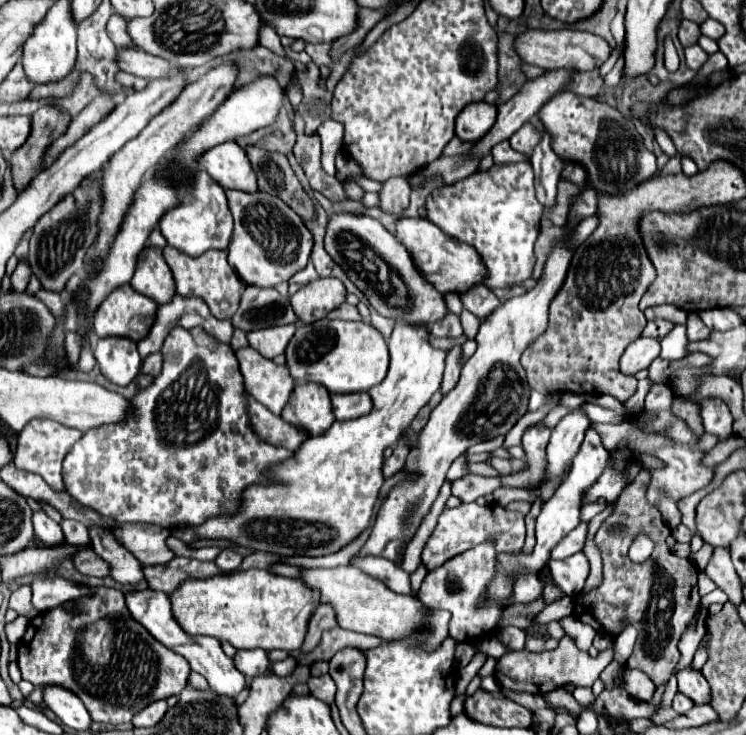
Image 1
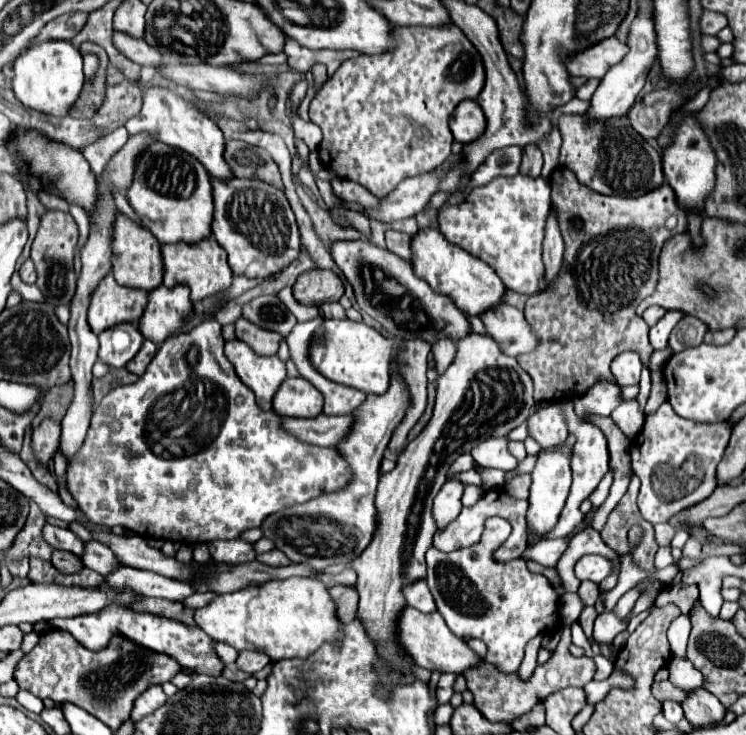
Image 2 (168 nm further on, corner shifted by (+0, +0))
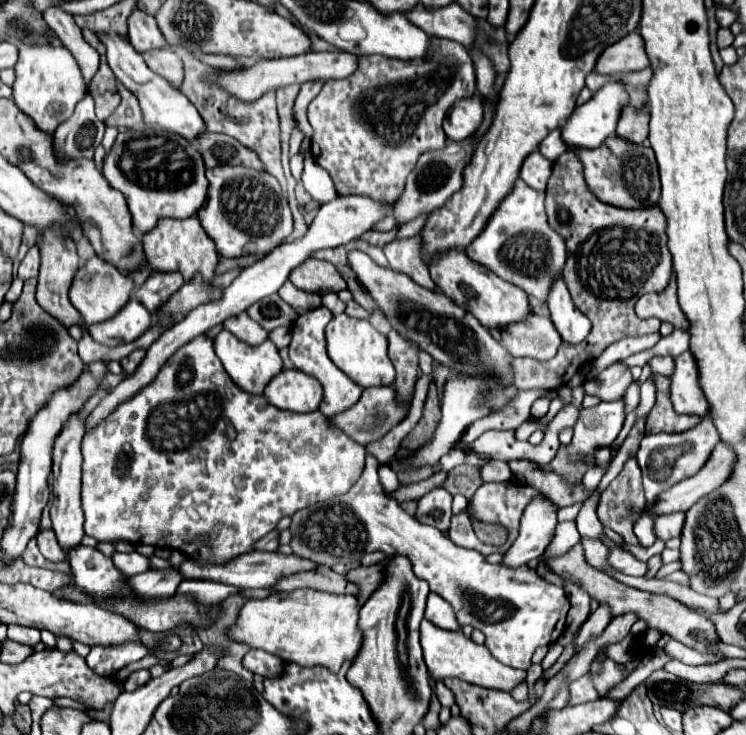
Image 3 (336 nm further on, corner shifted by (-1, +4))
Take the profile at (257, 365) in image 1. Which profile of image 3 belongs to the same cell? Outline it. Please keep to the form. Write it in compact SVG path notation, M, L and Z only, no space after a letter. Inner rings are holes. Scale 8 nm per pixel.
M221 331L217 337L215 337L215 353L217 357L221 359L225 371L229 373L229 377L247 393L253 393L253 395L261 395L267 387L267 383L283 371L283 361L281 361L281 355L279 355L279 349L267 339L265 343L257 345L257 347L251 347L243 341L239 341L235 335L231 335L229 331Z

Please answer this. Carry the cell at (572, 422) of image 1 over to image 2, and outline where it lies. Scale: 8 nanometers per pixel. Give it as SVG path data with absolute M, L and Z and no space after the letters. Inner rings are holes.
M560 445L556 451L542 451L538 457L538 463L532 471L532 487L528 497L528 511L526 511L526 531L528 537L536 535L538 541L546 539L546 535L554 529L558 523L558 515L566 503L570 483L572 483L572 471L570 471L570 453L572 447Z

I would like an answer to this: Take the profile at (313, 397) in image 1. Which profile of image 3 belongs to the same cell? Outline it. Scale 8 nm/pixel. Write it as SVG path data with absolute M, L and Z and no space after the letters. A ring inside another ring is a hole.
M283 369L267 385L265 397L271 405L295 413L317 411L323 399L323 389L317 379L303 375L297 369Z

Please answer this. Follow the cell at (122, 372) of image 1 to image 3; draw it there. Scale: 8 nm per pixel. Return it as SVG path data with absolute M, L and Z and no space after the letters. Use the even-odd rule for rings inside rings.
M131 299L125 311L119 311L115 319L89 325L87 329L97 343L107 347L117 347L123 343L133 343L151 327L151 323L153 323L151 313L139 301Z

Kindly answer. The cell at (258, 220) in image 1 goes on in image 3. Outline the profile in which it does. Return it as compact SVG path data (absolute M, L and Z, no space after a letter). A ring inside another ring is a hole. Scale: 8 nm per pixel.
M215 167L207 171L209 193L207 203L199 209L199 221L207 235L215 241L219 255L245 257L269 255L293 231L293 217L287 197L279 181L265 173L247 167Z

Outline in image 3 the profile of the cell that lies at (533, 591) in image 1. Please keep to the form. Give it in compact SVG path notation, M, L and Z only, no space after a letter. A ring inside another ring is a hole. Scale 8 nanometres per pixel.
M369 453L365 461L363 475L351 491L337 501L315 503L291 515L289 545L293 553L327 567L335 563L355 565L363 555L373 551L383 551L387 557L397 553L407 555L415 575L425 579L429 589L453 607L457 623L483 631L485 647L497 661L515 669L529 669L533 651L541 645L555 643L565 629L565 617L571 605L563 587L547 583L529 565L493 565L487 563L479 551L457 547L447 535L403 511L403 507L383 491L377 475L379 461Z

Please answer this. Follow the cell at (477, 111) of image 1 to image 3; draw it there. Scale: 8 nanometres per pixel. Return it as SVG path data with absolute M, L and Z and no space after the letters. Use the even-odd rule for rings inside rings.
M473 95L455 101L451 111L447 113L447 119L443 121L443 129L449 139L463 141L481 127L481 121L483 121L483 103L481 97Z

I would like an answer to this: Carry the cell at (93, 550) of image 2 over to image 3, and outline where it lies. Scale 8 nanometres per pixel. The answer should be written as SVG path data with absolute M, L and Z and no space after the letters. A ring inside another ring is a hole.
M115 551L111 555L111 559L113 559L113 565L119 567L119 571L123 575L137 575L137 573L143 573L143 571L149 569L149 559L139 555L137 551L133 551L133 553Z

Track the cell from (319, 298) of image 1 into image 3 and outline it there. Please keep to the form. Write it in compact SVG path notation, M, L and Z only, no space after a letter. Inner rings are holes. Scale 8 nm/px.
M313 257L295 267L295 271L289 275L289 281L307 293L339 293L341 289L347 289L345 279L335 265Z

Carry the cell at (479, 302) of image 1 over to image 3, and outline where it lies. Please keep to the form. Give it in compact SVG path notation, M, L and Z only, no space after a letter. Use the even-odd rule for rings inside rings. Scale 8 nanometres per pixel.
M529 313L517 323L501 327L501 345L511 357L533 357L539 361L551 359L557 353L561 335L549 317Z

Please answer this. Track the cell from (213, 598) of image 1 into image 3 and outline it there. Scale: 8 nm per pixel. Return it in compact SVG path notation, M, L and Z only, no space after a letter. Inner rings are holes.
M295 589L289 593L273 593L265 599L247 599L241 607L237 621L227 629L227 637L231 641L273 653L283 661L301 663L303 667L323 665L331 671L339 671L343 661L355 659L359 651L361 633L357 629L357 619L359 619L359 605L353 595L335 595L317 589Z

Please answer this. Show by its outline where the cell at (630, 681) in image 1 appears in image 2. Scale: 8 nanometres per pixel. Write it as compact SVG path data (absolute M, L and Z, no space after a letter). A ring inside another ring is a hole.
M654 681L654 685L652 685L652 695L658 699L658 701L676 701L676 703L682 703L684 699L686 699L686 695L688 695L688 691L684 691L684 689L680 689L680 687L674 687L670 681L662 681L662 683L658 683L658 681Z

